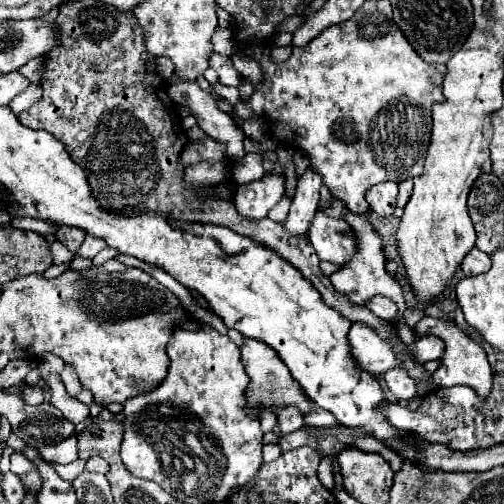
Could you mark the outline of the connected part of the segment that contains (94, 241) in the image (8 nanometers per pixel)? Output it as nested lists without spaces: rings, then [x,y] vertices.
[[[85,236],[83,246],[77,250],[77,256],[81,258],[93,258],[97,252],[101,252],[103,248],[107,248],[107,244],[101,238],[93,238],[93,236]]]

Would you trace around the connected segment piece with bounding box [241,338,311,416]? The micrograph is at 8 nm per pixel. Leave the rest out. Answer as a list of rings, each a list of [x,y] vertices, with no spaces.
[[[245,338],[245,344],[241,348],[241,360],[243,360],[247,376],[251,378],[247,388],[247,408],[251,416],[259,416],[261,410],[277,412],[277,408],[285,408],[285,406],[297,406],[303,414],[311,412],[311,400],[305,396],[301,386],[293,380],[287,366],[281,362],[277,352],[273,352],[273,348],[265,346],[259,340]]]

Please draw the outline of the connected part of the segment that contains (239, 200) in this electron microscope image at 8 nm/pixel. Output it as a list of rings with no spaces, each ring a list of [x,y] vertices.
[[[265,174],[261,180],[237,186],[233,204],[239,214],[249,220],[265,218],[267,212],[285,196],[285,176],[283,174]]]

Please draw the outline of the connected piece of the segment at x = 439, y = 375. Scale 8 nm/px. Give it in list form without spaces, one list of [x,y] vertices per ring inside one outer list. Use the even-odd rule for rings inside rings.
[[[423,316],[415,328],[413,328],[415,334],[421,334],[421,336],[427,336],[427,334],[433,334],[433,336],[439,336],[443,342],[445,342],[445,352],[441,356],[441,366],[433,372],[433,380],[437,386],[445,388],[445,386],[469,386],[473,390],[477,390],[477,396],[481,400],[485,400],[491,392],[491,386],[493,386],[493,372],[491,372],[491,366],[487,362],[487,354],[485,350],[471,338],[467,336],[455,322],[445,322],[445,320],[437,320],[437,318],[431,318],[431,316]]]

